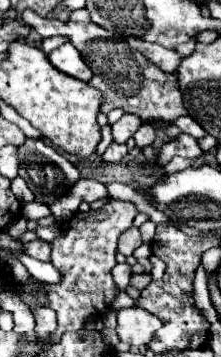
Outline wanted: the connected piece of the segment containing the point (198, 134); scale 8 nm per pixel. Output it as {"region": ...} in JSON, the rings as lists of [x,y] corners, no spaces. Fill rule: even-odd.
{"region":[[[191,116],[177,118],[177,120],[175,120],[175,126],[179,126],[185,134],[191,134],[193,138],[203,138],[203,136],[205,136],[205,130],[203,130]]]}

